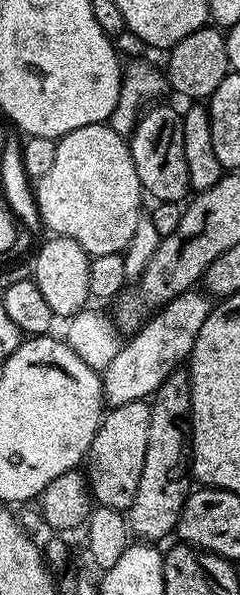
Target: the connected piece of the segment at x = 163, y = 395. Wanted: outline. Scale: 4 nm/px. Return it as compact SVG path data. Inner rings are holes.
M189 369L173 370L168 380L156 388L149 404L148 452L144 456L144 473L140 476L140 488L136 488L136 500L128 511L130 533L138 540L158 540L154 538L173 535L186 503L186 495L192 489L192 478L188 473L188 419L192 408Z

